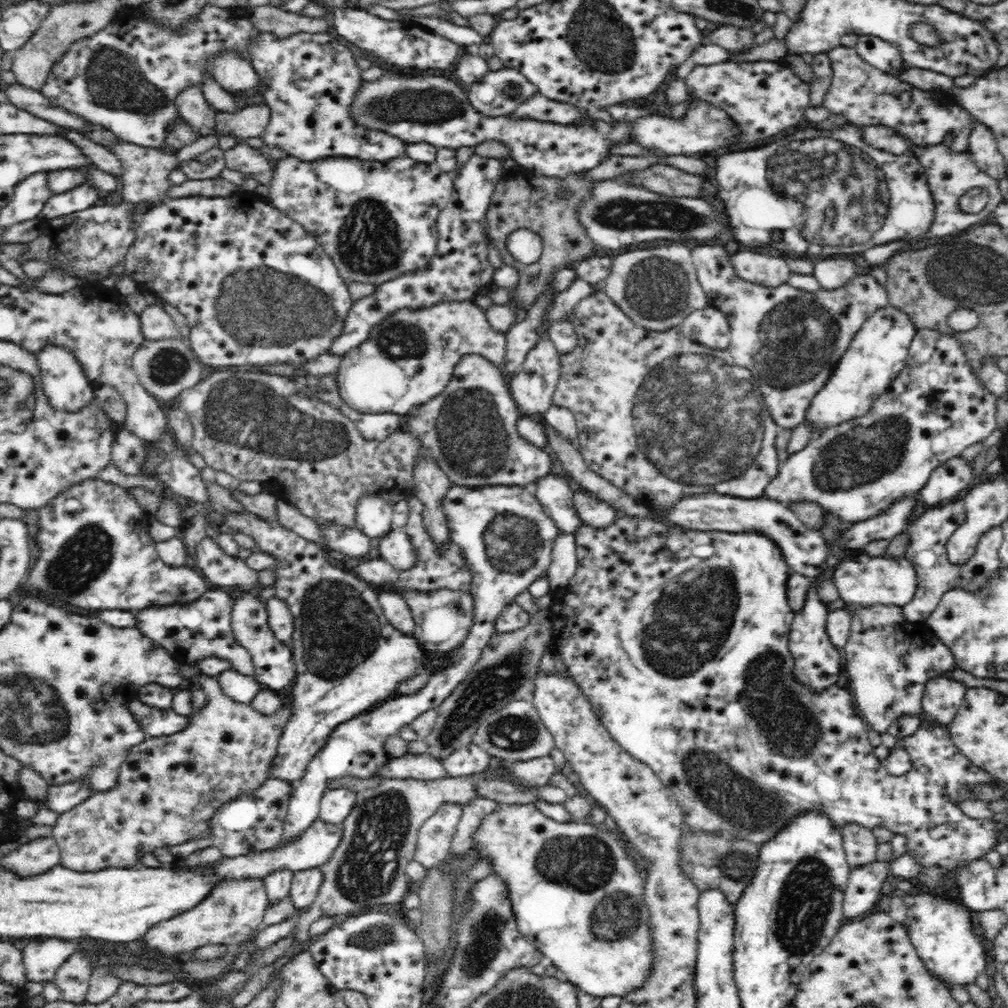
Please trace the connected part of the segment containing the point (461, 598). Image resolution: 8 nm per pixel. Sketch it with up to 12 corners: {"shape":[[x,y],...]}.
{"shape":[[469,592],[397,593],[427,654],[454,651],[474,626]]}

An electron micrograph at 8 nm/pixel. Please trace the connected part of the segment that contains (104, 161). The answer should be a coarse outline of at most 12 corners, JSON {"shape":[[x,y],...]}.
{"shape":[[80,132],[62,137],[76,144],[96,167],[121,177],[120,161],[109,148]]}

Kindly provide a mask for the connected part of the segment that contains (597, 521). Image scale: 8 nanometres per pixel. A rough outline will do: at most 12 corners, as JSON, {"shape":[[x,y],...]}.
{"shape":[[574,490],[582,523],[606,528],[620,516],[615,508],[584,490]]}

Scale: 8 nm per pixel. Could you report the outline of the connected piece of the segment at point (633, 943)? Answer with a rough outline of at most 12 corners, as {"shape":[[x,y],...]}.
{"shape":[[500,804],[472,840],[582,992],[648,972],[644,879],[607,826]]}

